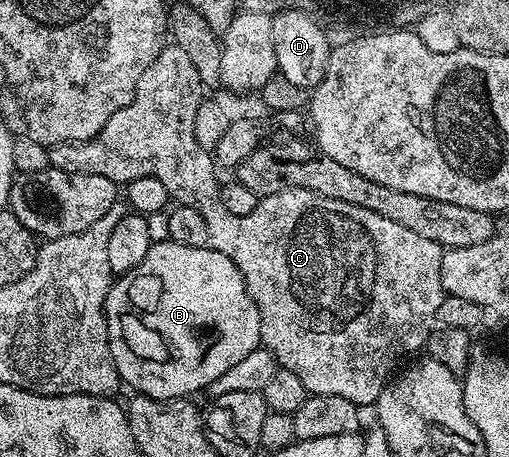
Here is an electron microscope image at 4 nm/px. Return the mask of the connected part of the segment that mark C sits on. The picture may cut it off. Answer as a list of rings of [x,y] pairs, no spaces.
[[[173,44],[163,46],[160,56],[156,56],[156,60],[152,60],[152,64],[148,64],[144,76],[140,76],[140,80],[136,84],[136,92],[130,103],[124,108],[120,108],[120,112],[116,112],[116,116],[112,116],[112,120],[108,120],[108,124],[104,124],[104,128],[100,128],[100,132],[95,138],[89,138],[86,142],[65,142],[59,146],[49,147],[51,167],[60,172],[104,176],[104,180],[112,180],[119,184],[140,180],[140,176],[156,176],[156,180],[160,180],[160,184],[164,184],[164,188],[168,188],[171,199],[177,205],[196,208],[196,212],[200,212],[200,216],[204,216],[204,224],[208,224],[210,249],[228,256],[228,260],[232,260],[232,264],[236,264],[246,285],[246,291],[249,292],[250,299],[254,301],[262,317],[260,320],[261,345],[274,354],[279,367],[293,372],[311,395],[344,396],[358,407],[375,405],[380,392],[386,383],[391,381],[392,375],[395,373],[394,365],[397,364],[398,358],[404,357],[405,354],[416,353],[421,346],[423,349],[430,341],[431,333],[436,326],[434,321],[436,308],[440,308],[444,297],[440,280],[443,247],[420,236],[417,232],[412,232],[412,228],[404,228],[404,224],[398,224],[396,220],[388,220],[388,216],[380,216],[380,212],[372,212],[368,208],[348,204],[344,200],[332,200],[328,196],[320,196],[316,190],[305,190],[304,188],[281,190],[275,194],[259,197],[256,216],[232,216],[232,212],[228,212],[228,208],[224,208],[222,186],[220,181],[218,182],[217,172],[219,173],[219,171],[216,169],[215,159],[212,157],[211,151],[200,148],[200,144],[196,144],[194,125],[196,124],[196,108],[200,108],[200,104],[204,100],[202,90],[204,90],[204,84],[200,80],[200,72],[196,72],[192,59],[184,53],[184,48]]]

